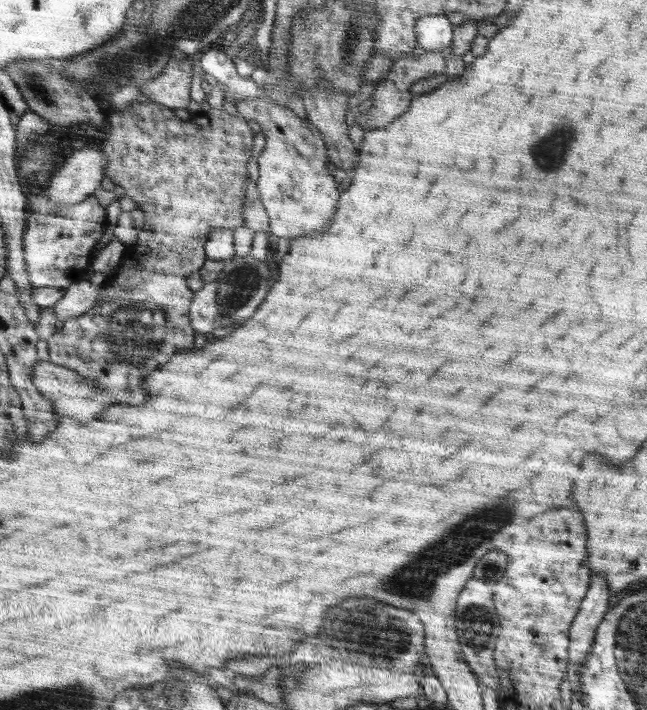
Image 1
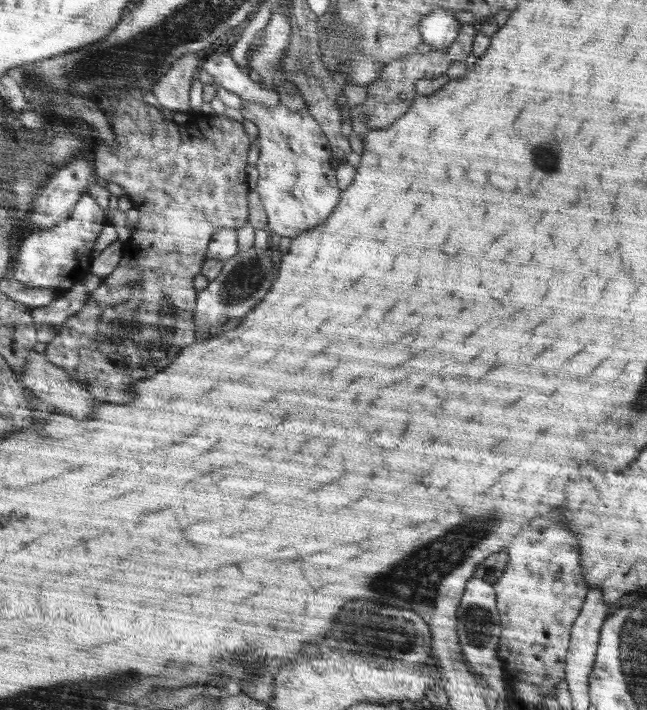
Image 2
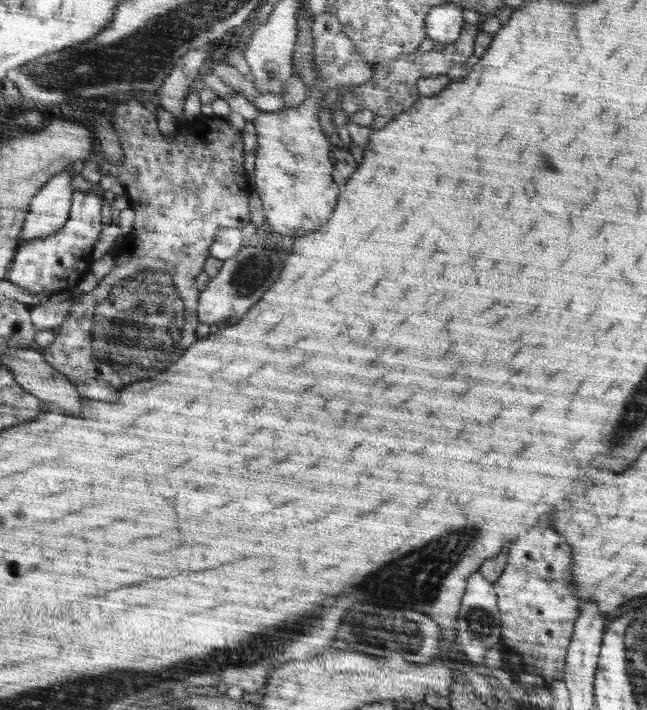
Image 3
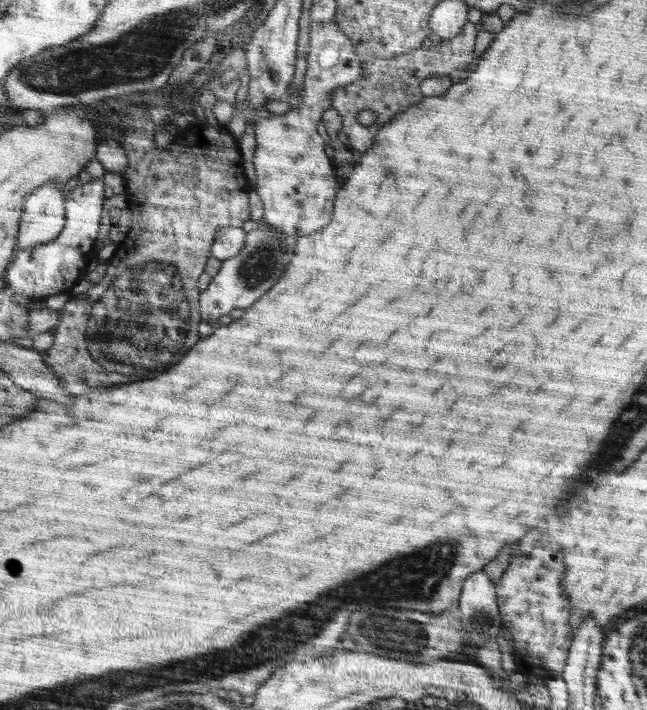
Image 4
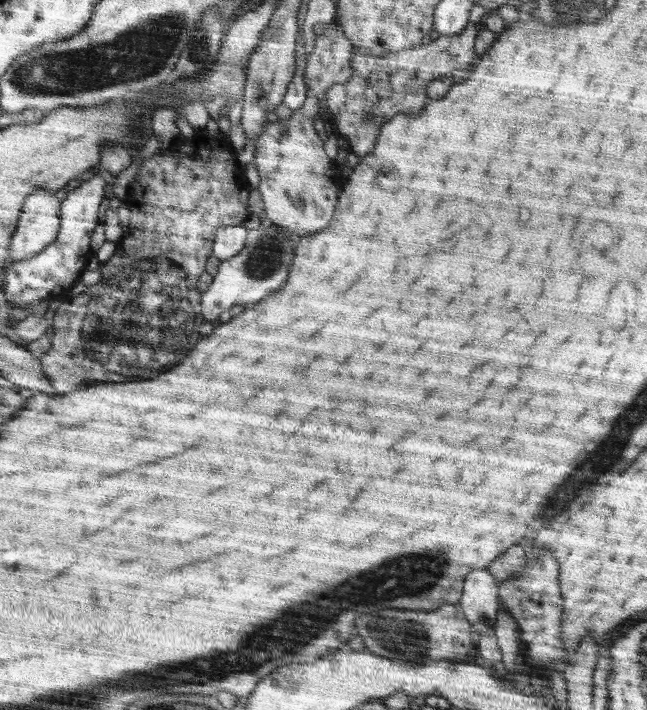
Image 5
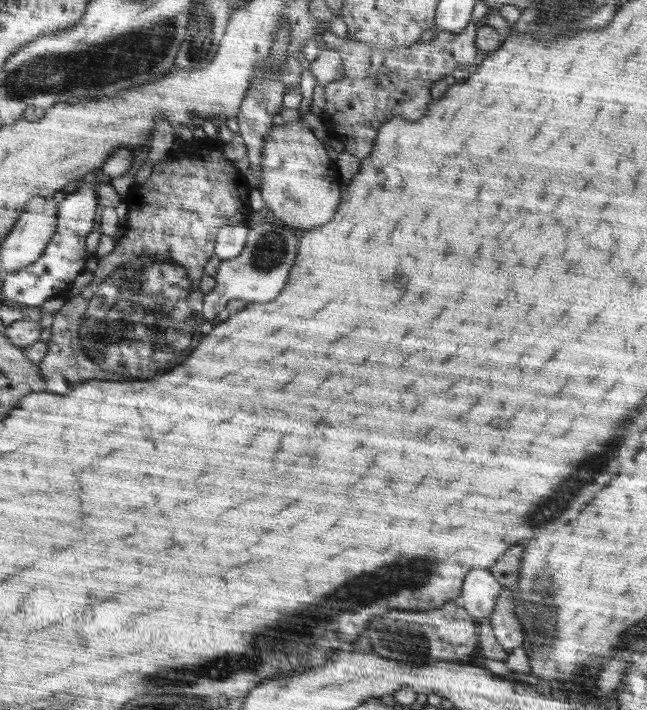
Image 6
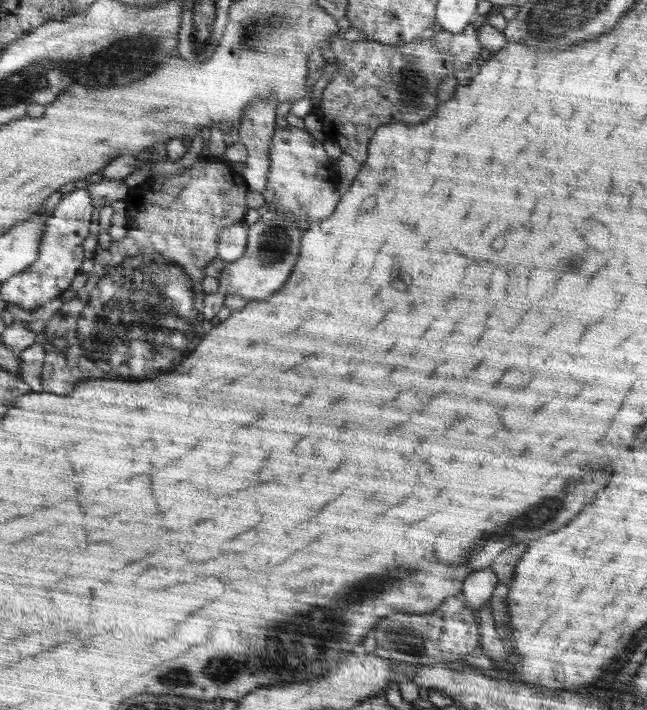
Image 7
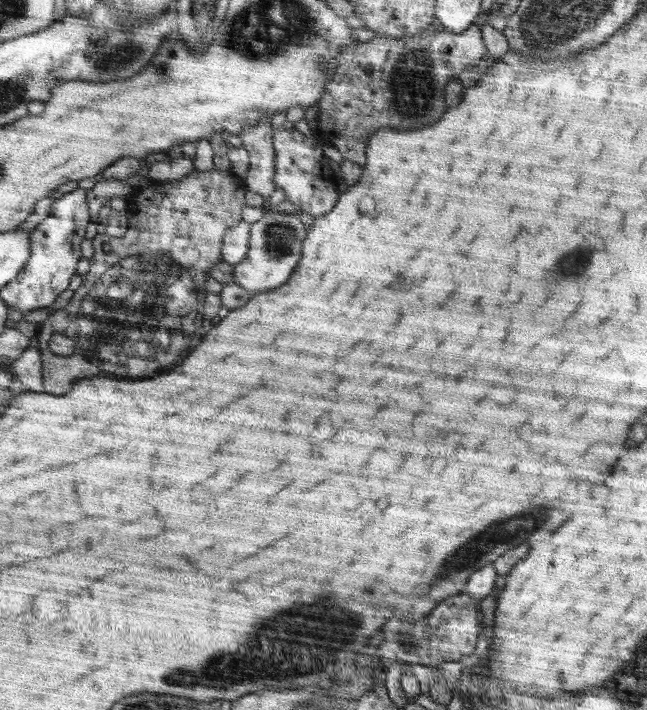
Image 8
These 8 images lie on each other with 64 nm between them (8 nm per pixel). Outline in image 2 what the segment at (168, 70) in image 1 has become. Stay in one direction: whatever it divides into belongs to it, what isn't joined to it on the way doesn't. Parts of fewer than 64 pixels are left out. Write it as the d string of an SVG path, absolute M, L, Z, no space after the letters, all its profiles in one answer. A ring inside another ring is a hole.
M206 53L182 56L168 73L150 90L156 100L174 112L188 112L190 106L189 90L194 73Z

